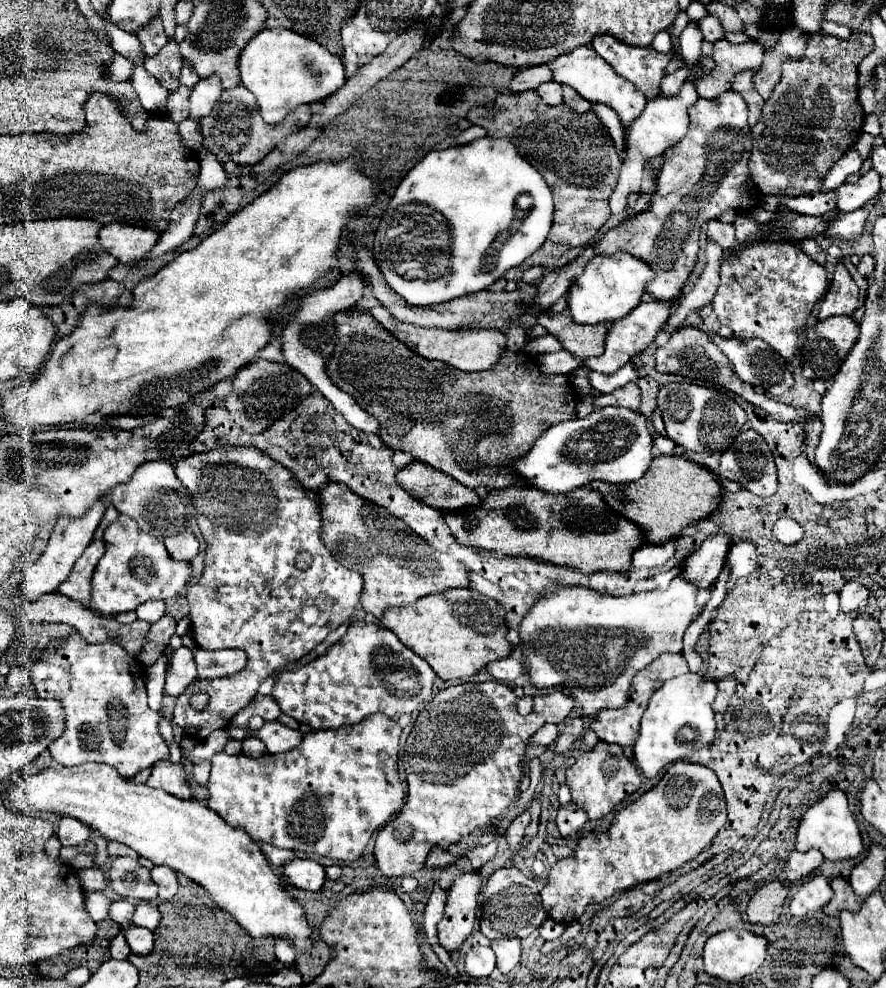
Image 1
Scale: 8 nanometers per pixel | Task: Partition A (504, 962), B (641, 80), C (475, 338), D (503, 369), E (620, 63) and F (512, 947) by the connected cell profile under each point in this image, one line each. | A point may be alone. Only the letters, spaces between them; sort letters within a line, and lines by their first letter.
A F
B E
C
D

